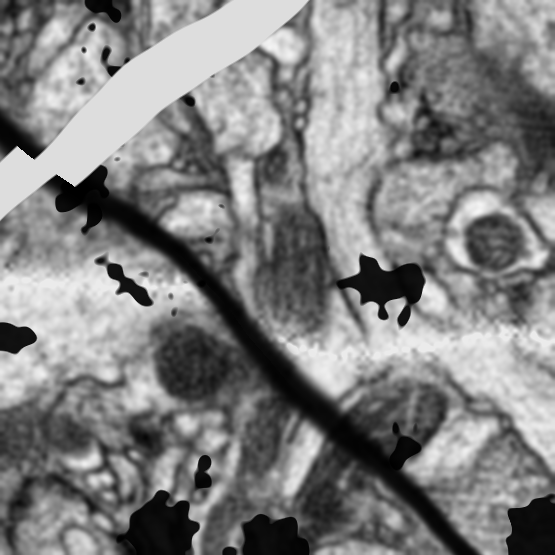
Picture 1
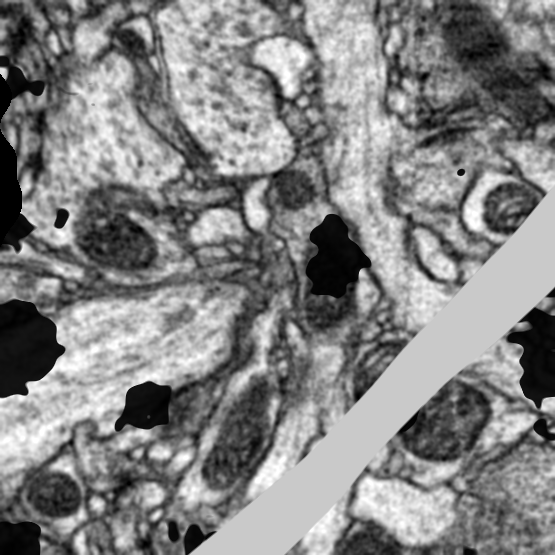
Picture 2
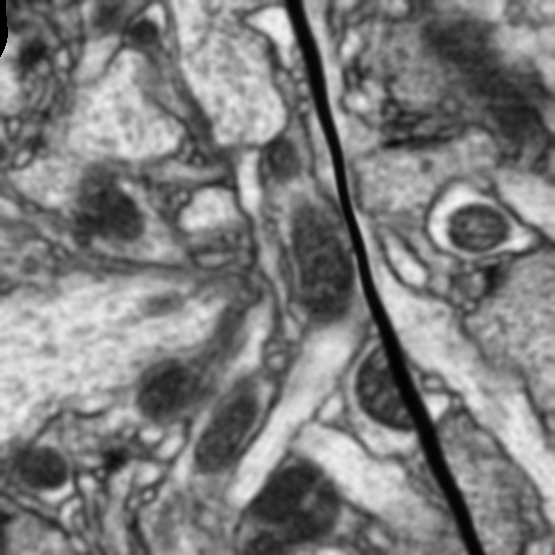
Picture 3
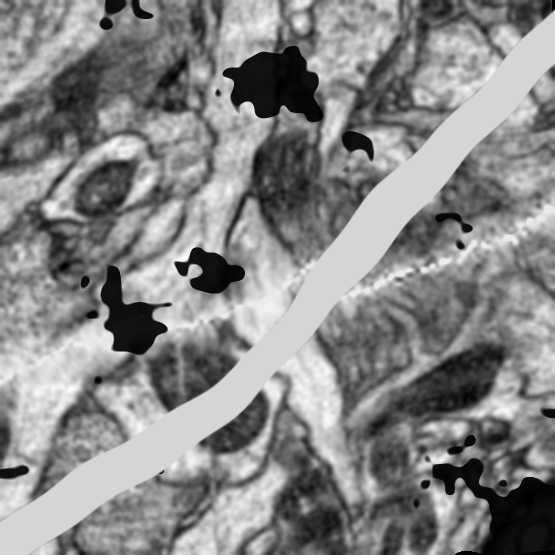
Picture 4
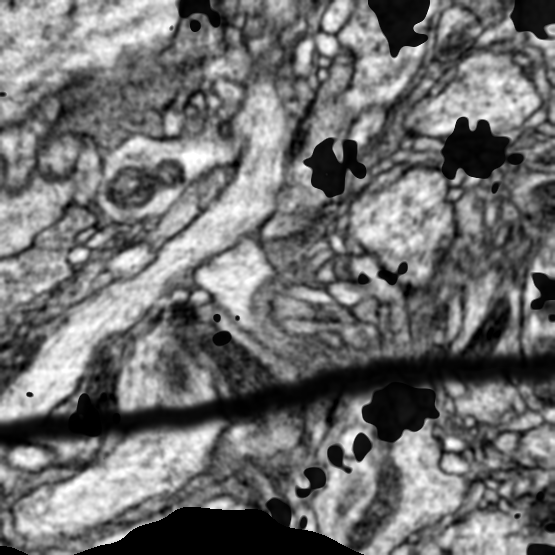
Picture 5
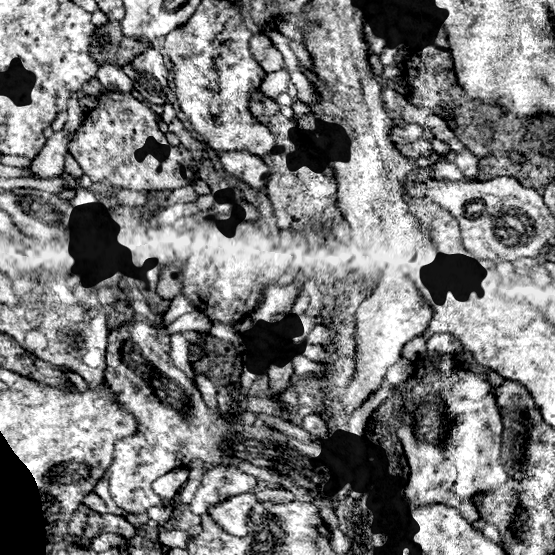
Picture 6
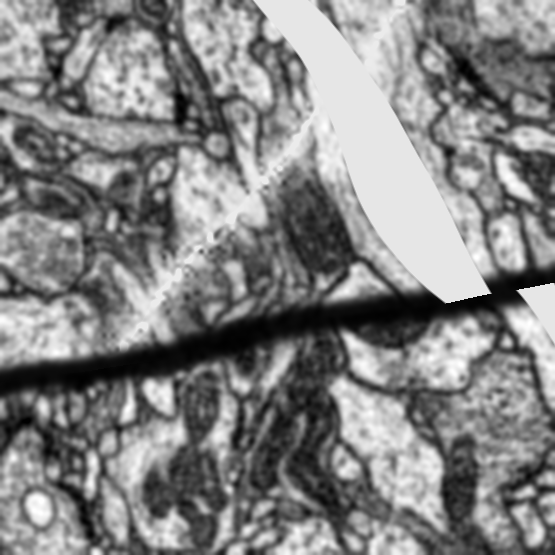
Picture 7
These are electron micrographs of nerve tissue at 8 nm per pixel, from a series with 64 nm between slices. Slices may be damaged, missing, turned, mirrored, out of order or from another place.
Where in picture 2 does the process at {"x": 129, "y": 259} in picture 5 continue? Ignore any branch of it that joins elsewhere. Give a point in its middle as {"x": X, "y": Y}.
{"x": 429, "y": 248}

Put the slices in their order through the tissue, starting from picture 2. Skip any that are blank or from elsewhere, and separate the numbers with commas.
2, 3, 1, 4, 7, 6, 5

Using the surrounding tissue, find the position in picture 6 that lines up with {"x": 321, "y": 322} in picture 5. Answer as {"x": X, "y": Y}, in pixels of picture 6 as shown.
{"x": 321, "y": 364}

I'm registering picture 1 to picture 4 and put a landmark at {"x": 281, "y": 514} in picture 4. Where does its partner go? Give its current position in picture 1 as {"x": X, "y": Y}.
{"x": 367, "y": 483}

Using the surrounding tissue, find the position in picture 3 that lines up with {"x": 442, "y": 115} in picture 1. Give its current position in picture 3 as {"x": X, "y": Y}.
{"x": 408, "y": 104}

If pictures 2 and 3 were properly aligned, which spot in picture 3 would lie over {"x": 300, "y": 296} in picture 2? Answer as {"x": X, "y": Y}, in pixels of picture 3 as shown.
{"x": 295, "y": 287}

